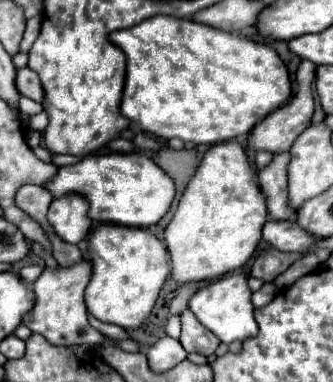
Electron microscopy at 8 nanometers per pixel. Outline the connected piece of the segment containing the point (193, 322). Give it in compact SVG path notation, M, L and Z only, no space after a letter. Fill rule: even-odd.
M190 309L180 313L182 319L182 335L180 335L180 343L184 345L184 349L188 353L202 353L202 355L212 355L216 351L216 347L220 345L220 341L192 315Z

